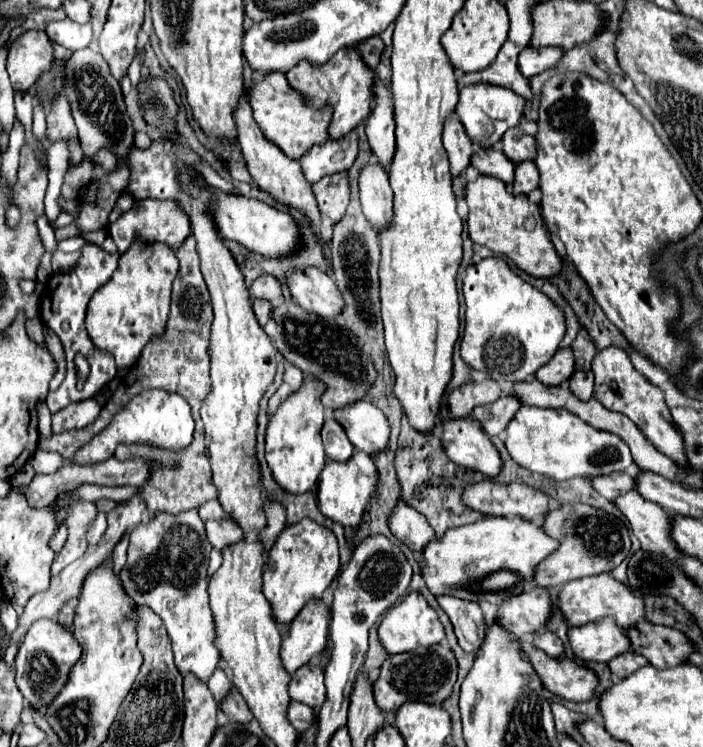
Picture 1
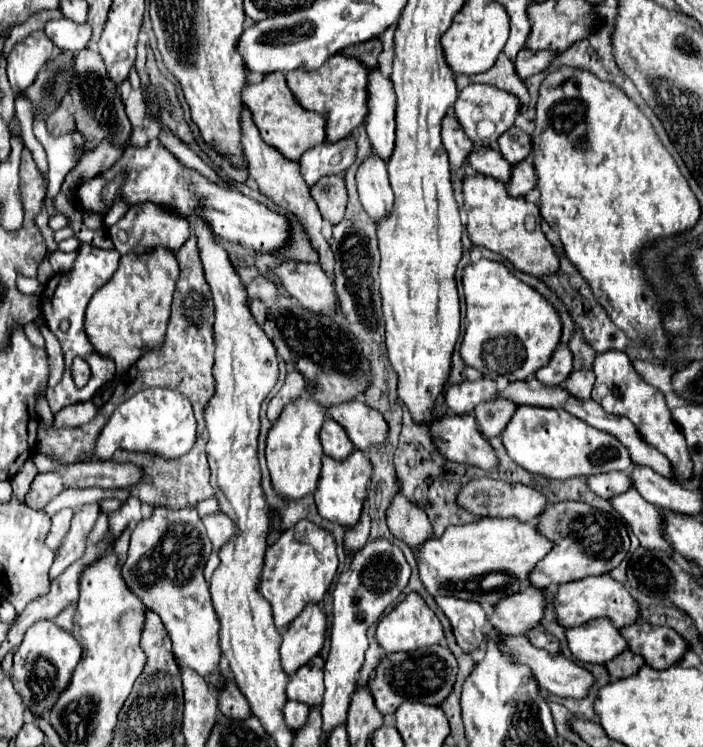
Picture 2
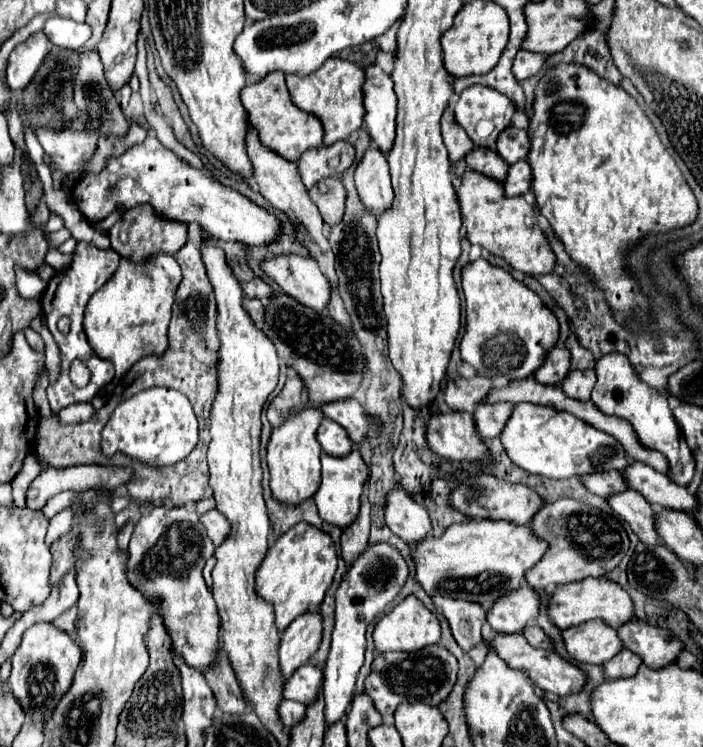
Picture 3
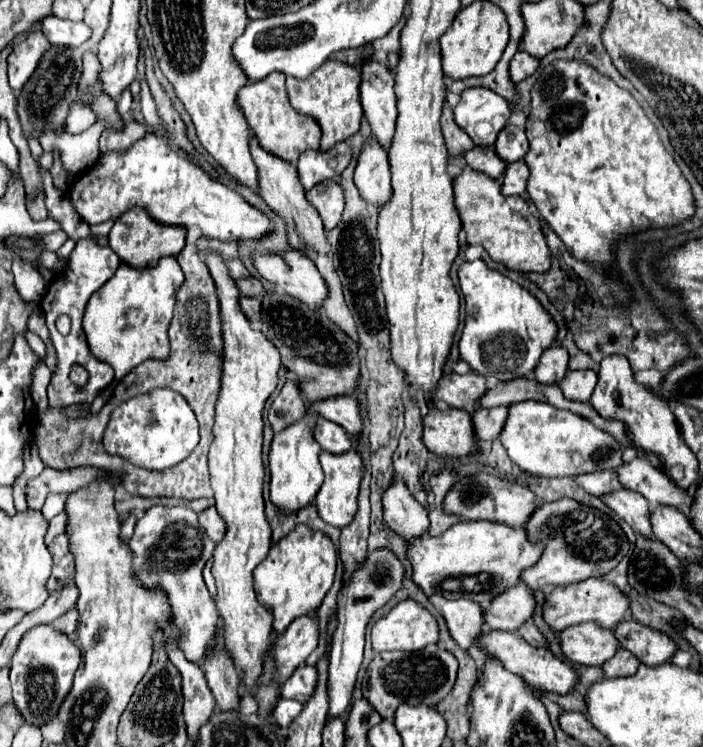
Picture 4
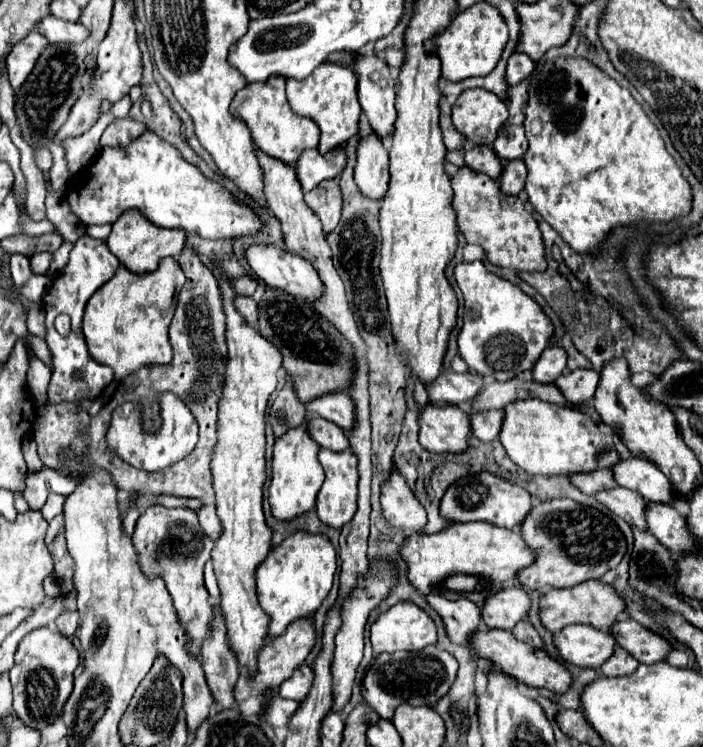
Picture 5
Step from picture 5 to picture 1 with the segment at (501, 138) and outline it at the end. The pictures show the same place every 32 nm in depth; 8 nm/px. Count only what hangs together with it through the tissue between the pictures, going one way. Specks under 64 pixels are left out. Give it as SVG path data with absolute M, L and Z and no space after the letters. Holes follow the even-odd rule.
M510 128L504 138L504 154L514 162L520 164L524 160L536 158L536 138L524 134L520 128Z

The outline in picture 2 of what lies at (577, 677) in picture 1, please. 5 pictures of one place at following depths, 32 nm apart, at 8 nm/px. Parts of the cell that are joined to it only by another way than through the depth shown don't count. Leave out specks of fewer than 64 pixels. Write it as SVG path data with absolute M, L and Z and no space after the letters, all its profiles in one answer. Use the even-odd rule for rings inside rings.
M510 636L504 642L502 648L508 648L508 652L512 652L518 662L528 664L532 668L532 674L536 676L540 688L548 690L550 694L556 694L560 698L586 698L588 692L590 692L590 688L594 686L594 676L586 668L582 668L576 662L564 658L562 654L556 656L556 654L548 654L548 652L544 652L540 648L534 648L528 642L528 638L524 638L524 636Z

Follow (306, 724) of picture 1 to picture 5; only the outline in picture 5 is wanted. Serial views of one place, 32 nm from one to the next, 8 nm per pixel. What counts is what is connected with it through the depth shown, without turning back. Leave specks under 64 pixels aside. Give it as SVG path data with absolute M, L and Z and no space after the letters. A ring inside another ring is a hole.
M278 694L272 696L272 700L268 702L268 706L262 712L262 718L266 722L270 722L274 728L284 728L288 726L288 720L296 714L296 708L300 706L300 702L296 700L286 700L280 698Z

